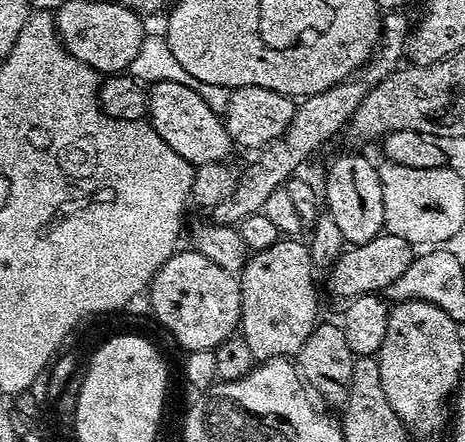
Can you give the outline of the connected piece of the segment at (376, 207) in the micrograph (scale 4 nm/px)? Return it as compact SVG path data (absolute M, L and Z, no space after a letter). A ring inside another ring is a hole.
M349 153L335 158L325 175L323 203L346 244L350 246L369 243L384 230L383 191L378 168L361 155ZM326 203L326 205L325 205Z

